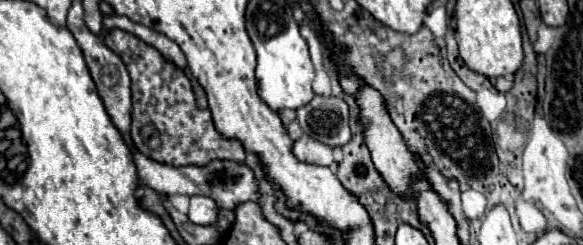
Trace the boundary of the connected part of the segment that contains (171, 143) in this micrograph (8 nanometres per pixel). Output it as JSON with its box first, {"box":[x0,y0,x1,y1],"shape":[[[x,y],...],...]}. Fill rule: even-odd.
{"box":[102,28,246,166],"shape":[[[112,28],[106,36],[102,36],[102,42],[116,52],[122,62],[128,68],[130,80],[132,80],[132,140],[136,148],[154,158],[156,162],[162,164],[172,164],[172,166],[204,166],[214,158],[224,158],[224,160],[238,160],[242,162],[246,158],[246,150],[238,140],[226,140],[212,122],[210,110],[198,110],[192,84],[186,78],[186,74],[170,64],[154,46],[142,42],[130,32]],[[144,124],[154,124],[160,132],[162,146],[158,150],[152,150],[144,144],[144,138],[140,134],[140,128]]]}

